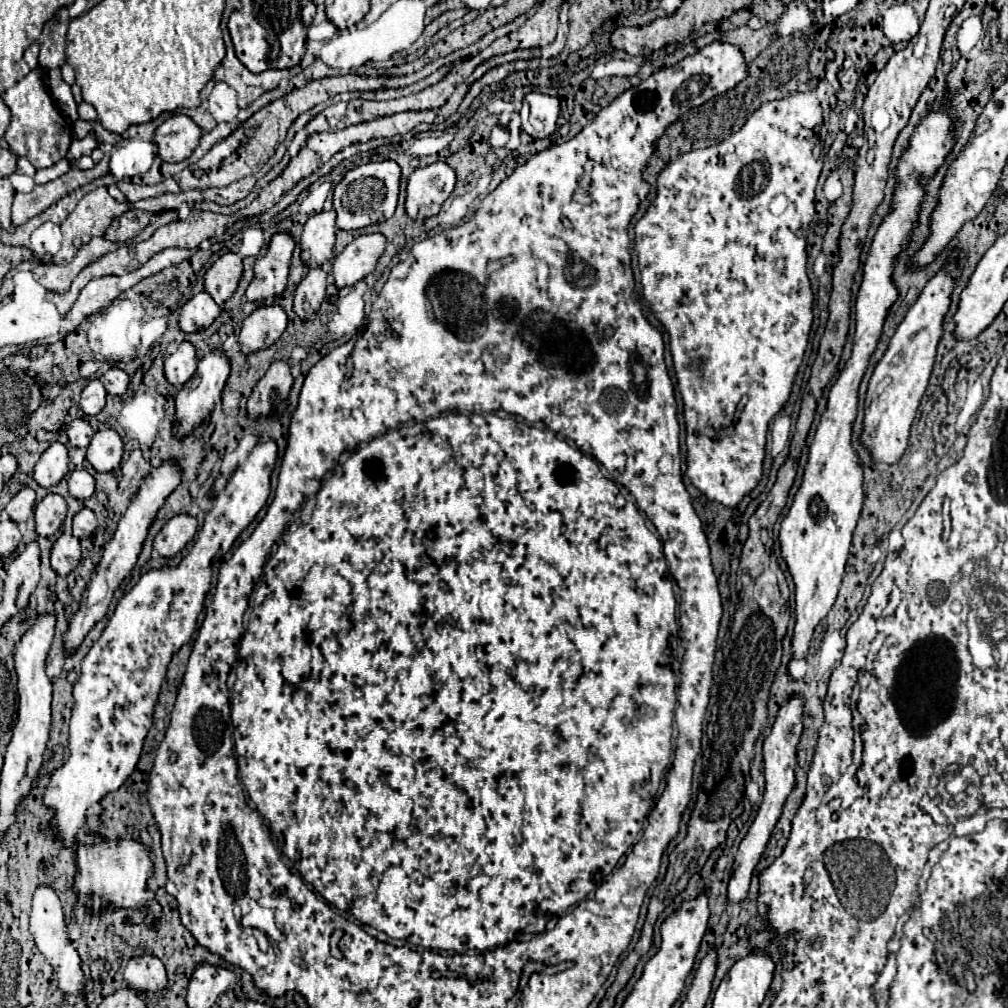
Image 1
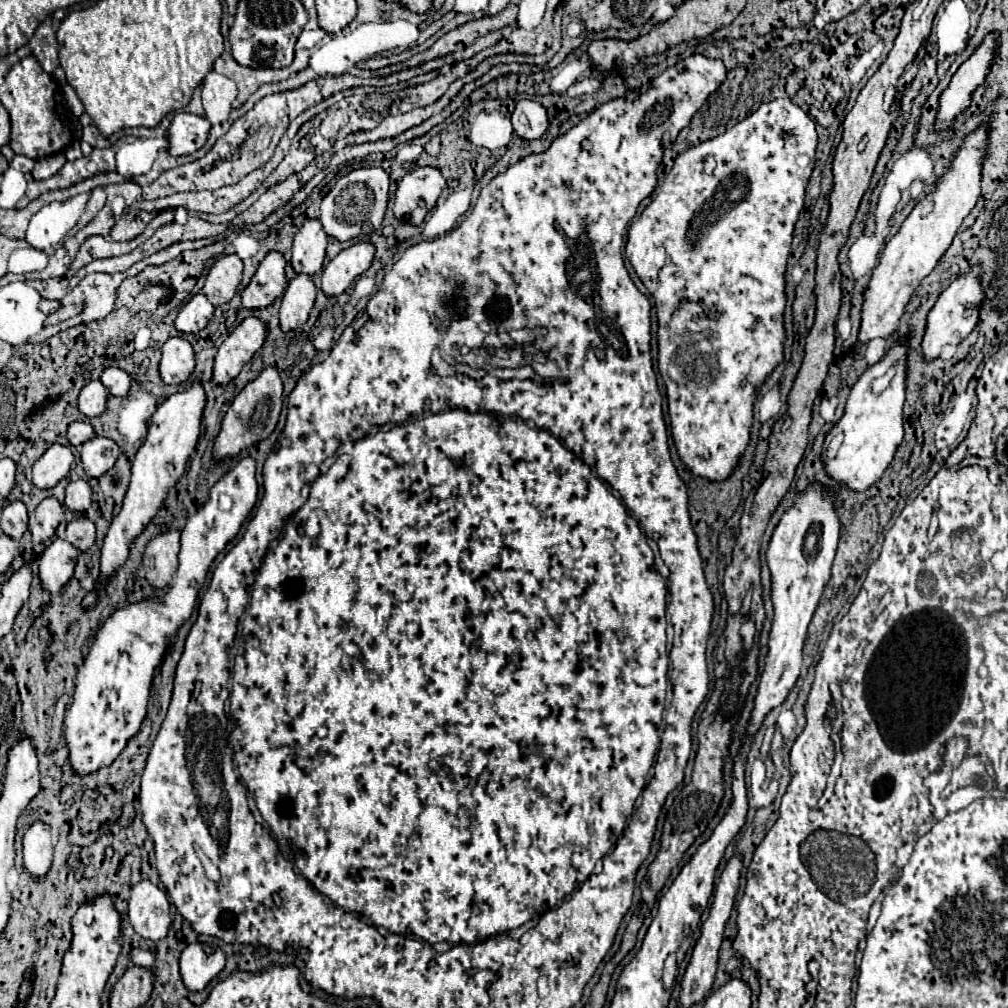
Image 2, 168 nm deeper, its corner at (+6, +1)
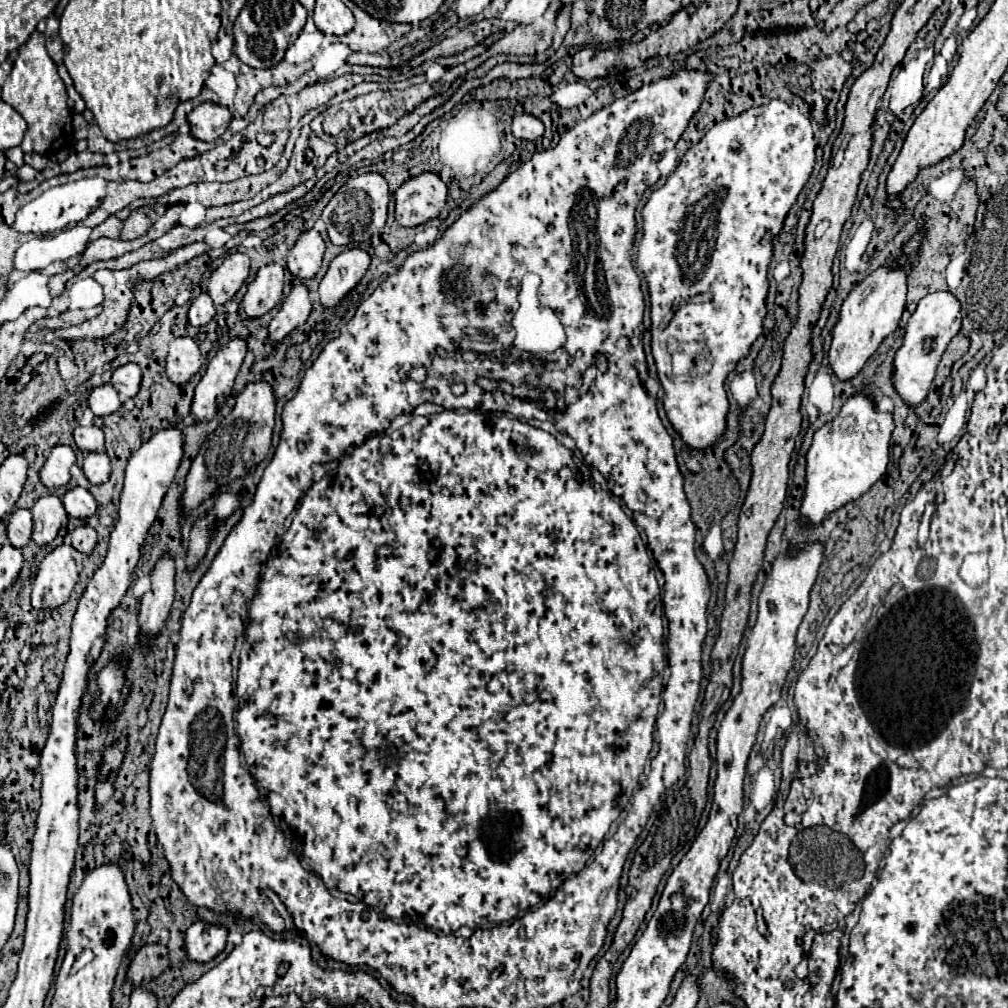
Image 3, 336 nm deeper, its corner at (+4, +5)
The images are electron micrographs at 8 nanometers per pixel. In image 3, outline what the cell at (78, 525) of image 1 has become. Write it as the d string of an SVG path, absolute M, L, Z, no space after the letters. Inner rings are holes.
M83 524L83 526L77 526L73 532L71 532L71 544L79 550L79 552L85 552L89 554L95 544L97 544L97 532L93 526L89 524Z

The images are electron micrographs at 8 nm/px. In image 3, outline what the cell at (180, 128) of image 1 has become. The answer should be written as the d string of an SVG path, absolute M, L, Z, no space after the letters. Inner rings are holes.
M203 102L189 112L187 122L189 122L193 138L199 138L203 142L213 142L229 126L231 112L229 112L229 108L225 108L221 104Z

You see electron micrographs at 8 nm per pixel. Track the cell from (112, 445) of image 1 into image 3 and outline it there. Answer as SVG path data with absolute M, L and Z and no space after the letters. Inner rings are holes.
M89 452L83 462L83 474L91 484L103 484L111 474L111 460L107 452Z

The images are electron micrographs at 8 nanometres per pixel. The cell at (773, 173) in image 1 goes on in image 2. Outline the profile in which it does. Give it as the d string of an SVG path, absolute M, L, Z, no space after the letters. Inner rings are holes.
M777 98L769 104L761 104L757 112L747 116L745 120L737 122L731 130L701 142L699 146L689 148L681 156L677 156L673 170L665 176L663 186L659 188L657 196L649 202L649 206L641 212L639 220L633 222L629 228L629 240L625 246L625 254L645 284L645 288L651 292L655 300L657 310L657 346L659 346L659 374L667 388L667 410L671 420L671 436L677 446L679 458L685 462L685 466L697 474L705 476L709 480L725 480L735 466L739 464L739 456L745 452L749 444L749 430L753 420L753 400L757 394L755 384L761 384L767 374L783 360L783 340L785 340L785 328L783 328L783 312L785 312L785 264L791 254L791 238L795 222L803 210L803 196L807 180L815 166L815 146L817 146L817 132L813 120L807 116L805 110L801 110L797 104L793 104L789 98Z

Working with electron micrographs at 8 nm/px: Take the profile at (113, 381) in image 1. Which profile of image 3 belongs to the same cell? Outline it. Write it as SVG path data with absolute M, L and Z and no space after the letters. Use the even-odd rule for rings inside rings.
M137 364L119 366L111 376L111 384L123 398L133 398L139 392L141 368Z

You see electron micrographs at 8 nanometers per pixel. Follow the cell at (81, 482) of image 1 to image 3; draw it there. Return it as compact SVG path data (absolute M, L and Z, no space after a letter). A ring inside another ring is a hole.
M81 486L67 490L63 496L63 504L71 518L89 518L97 512L97 500L87 488Z

